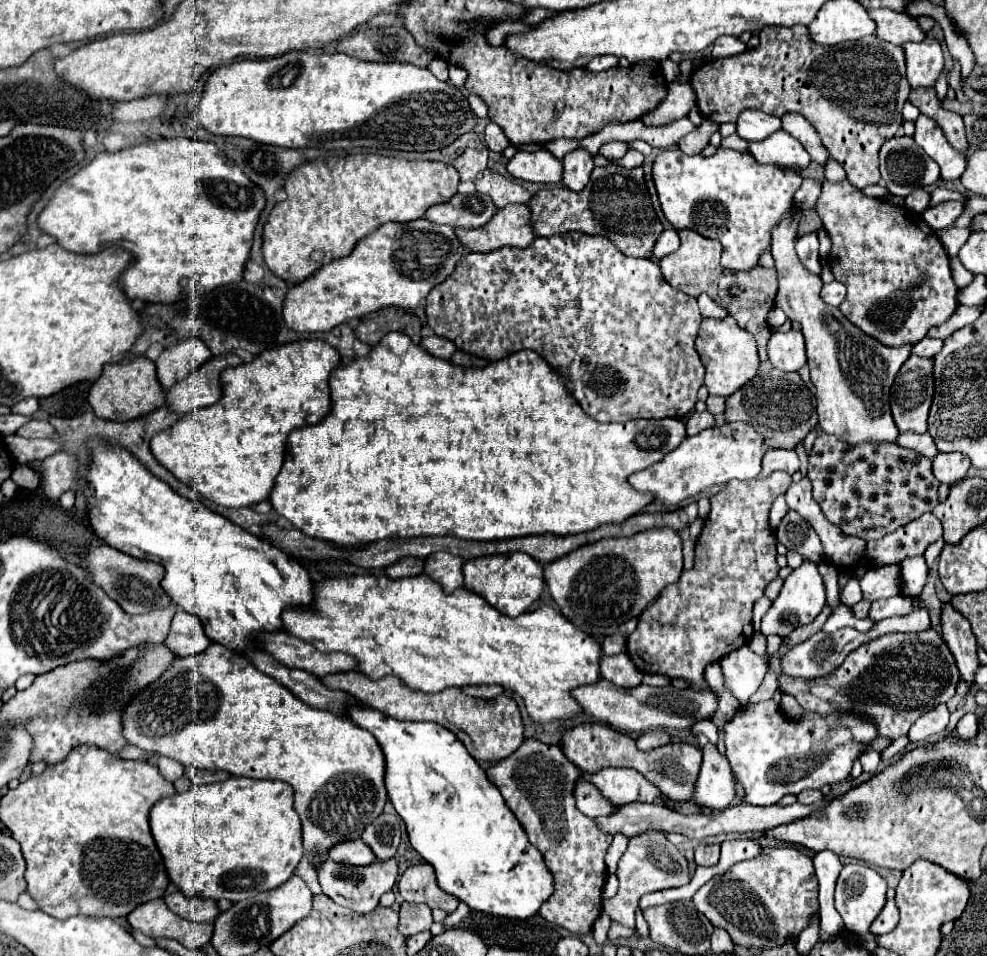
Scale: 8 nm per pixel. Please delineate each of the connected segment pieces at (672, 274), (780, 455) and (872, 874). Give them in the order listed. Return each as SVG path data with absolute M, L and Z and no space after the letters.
M683 229L679 231L681 237L681 247L659 259L659 267L663 271L663 277L679 291L699 297L701 293L707 293L715 303L719 303L723 309L727 309L727 313L731 317L737 319L739 327L747 329L755 341L757 341L757 349L759 349L759 359L761 363L767 363L767 341L771 337L771 331L767 327L767 315L773 309L773 299L777 293L777 275L775 269L761 269L755 267L755 285L749 287L747 283L743 283L743 277L747 277L749 273L731 273L729 269L723 269L719 259L721 259L721 243L715 239L707 239L701 237L699 233L691 231L691 229Z
M769 449L763 457L763 471L759 477L767 477L773 471L785 471L789 475L793 475L795 471L799 471L801 461L799 455L795 451L783 451L783 449Z
M857 863L843 867L837 879L837 887L835 887L835 909L843 917L847 931L857 933L857 935L869 931L871 923L877 919L877 915L881 913L885 905L885 891L887 891L885 879L871 867L857 865Z

